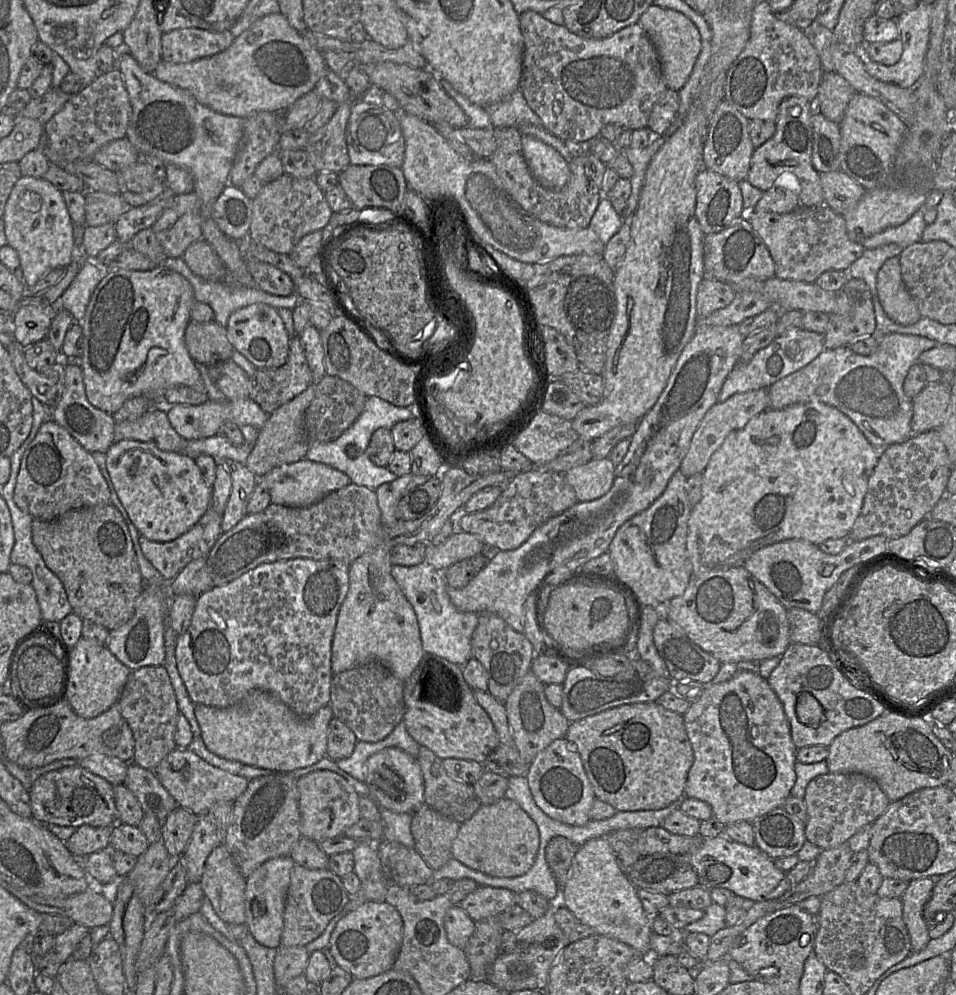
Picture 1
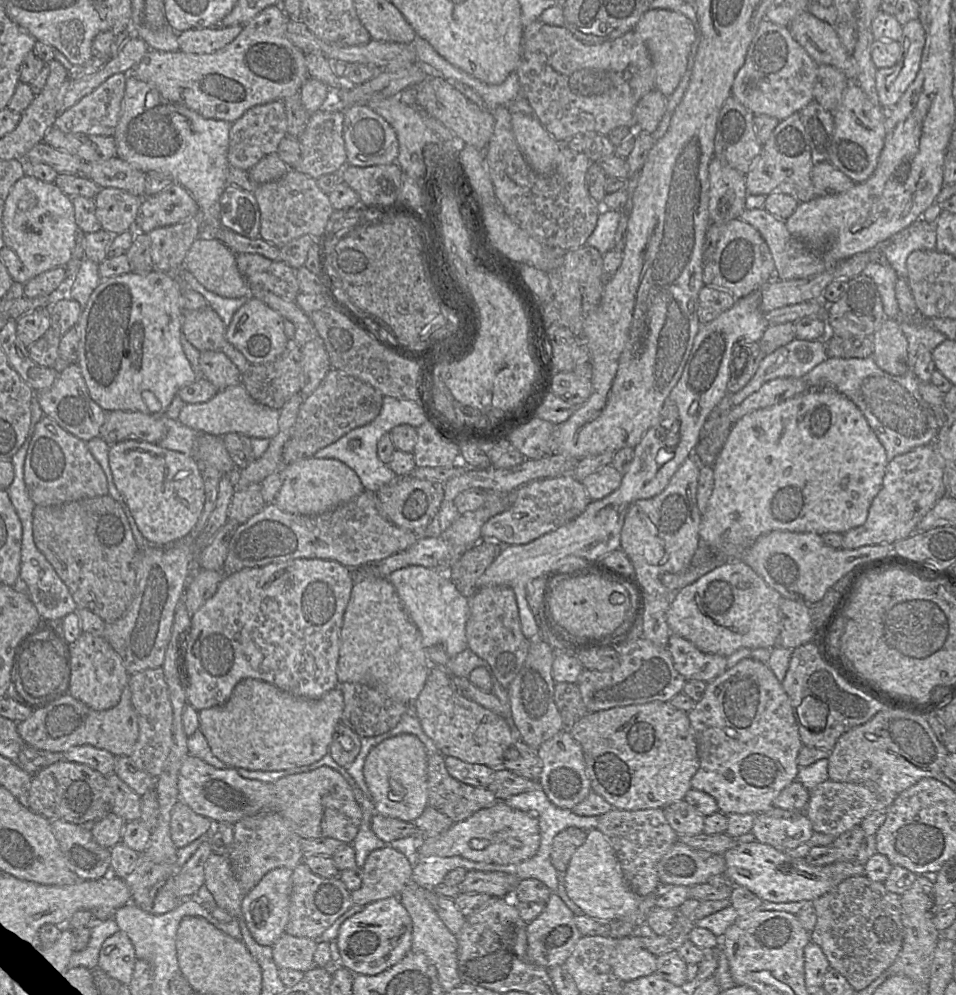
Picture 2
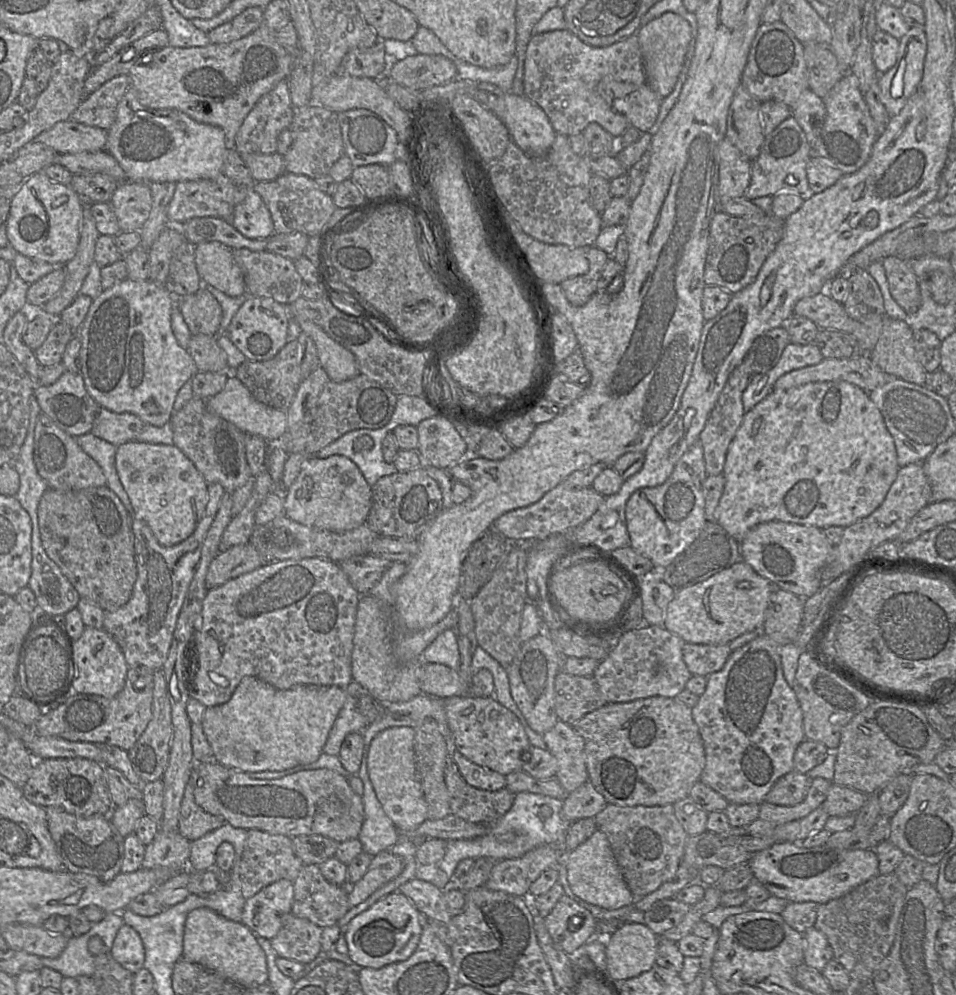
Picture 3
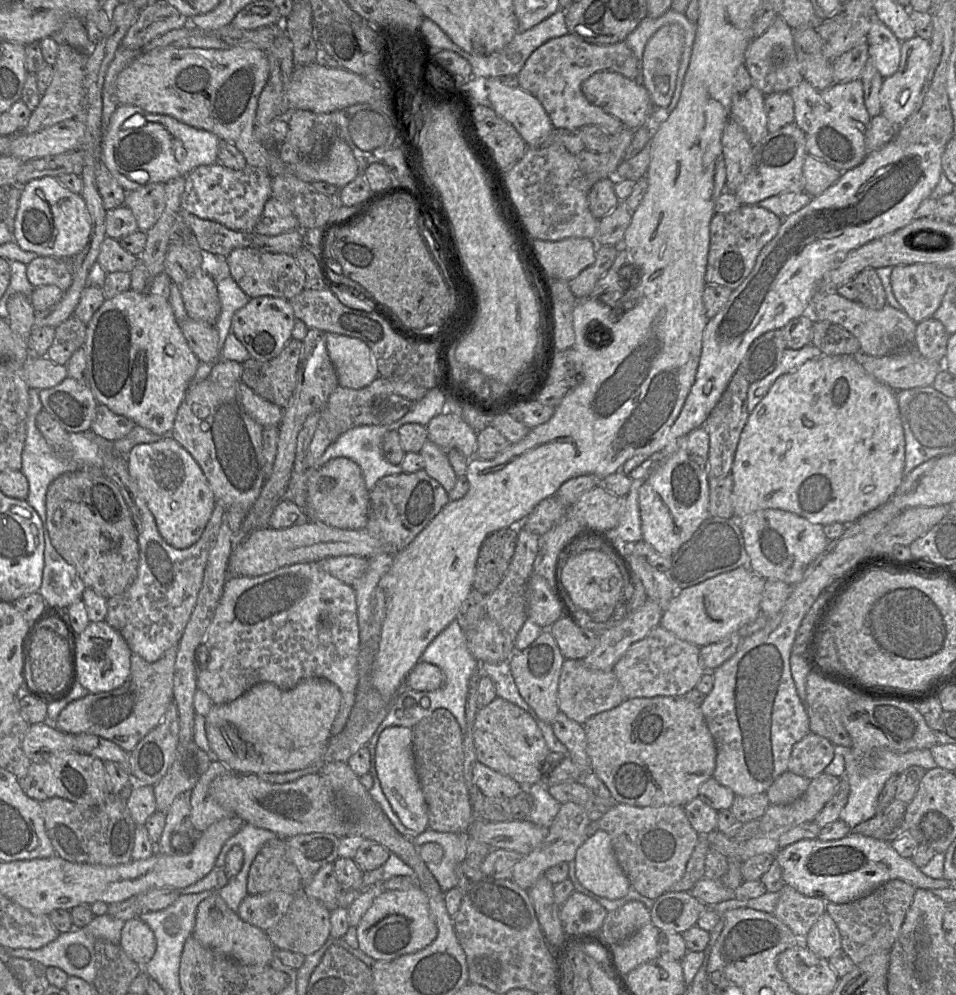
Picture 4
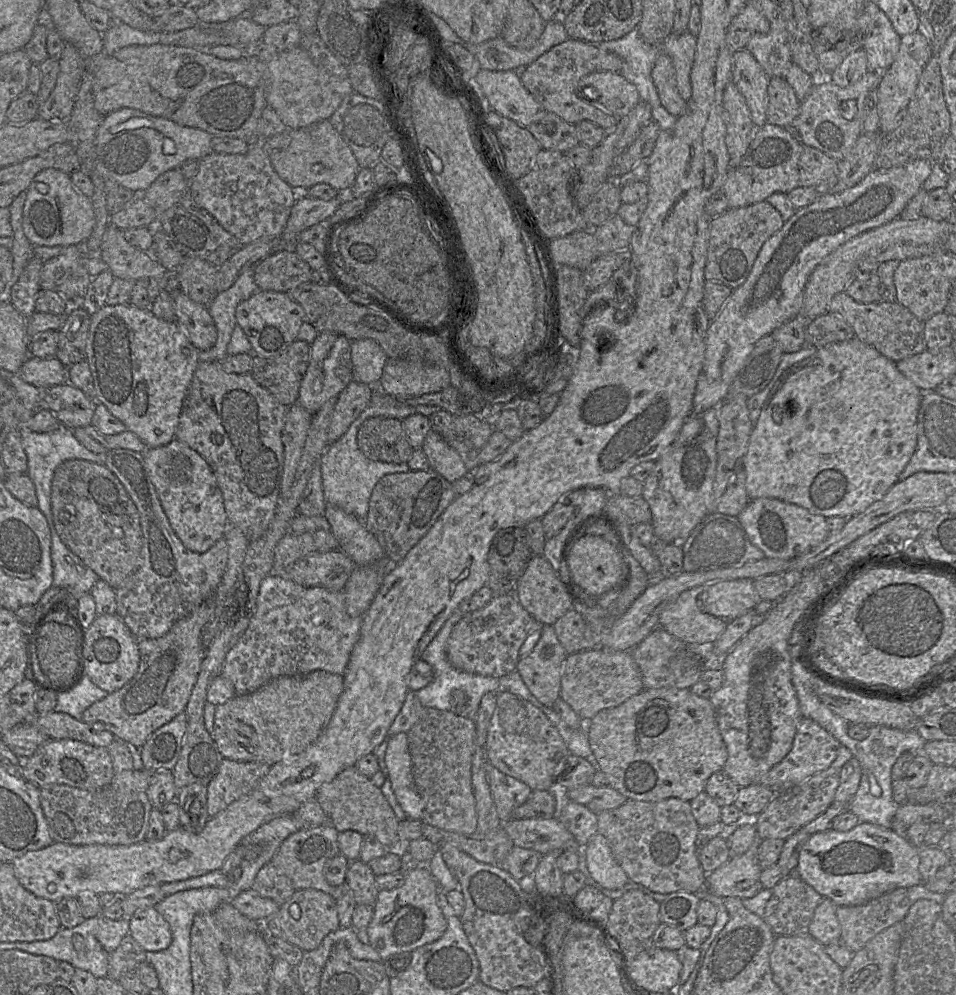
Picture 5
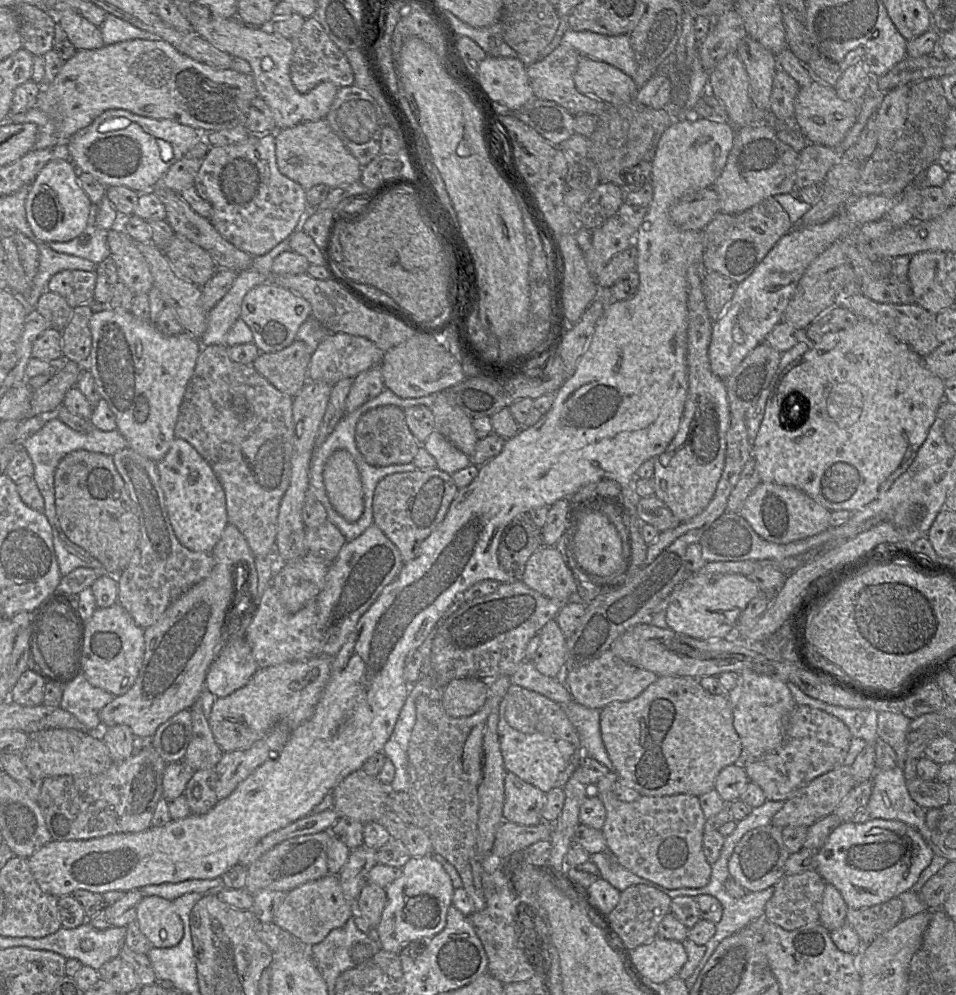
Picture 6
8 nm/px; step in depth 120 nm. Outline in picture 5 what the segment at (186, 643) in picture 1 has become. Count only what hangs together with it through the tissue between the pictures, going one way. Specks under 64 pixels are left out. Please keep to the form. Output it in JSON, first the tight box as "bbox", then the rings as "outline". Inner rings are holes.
{"bbox":[221,572,362,695],"outline":[[[271,572],[265,577],[260,585],[255,610],[252,613],[249,624],[237,643],[227,653],[221,674],[228,678],[234,685],[236,695],[252,693],[265,685],[267,682],[282,676],[306,675],[316,670],[324,670],[329,673],[344,675],[351,652],[360,637],[362,617],[352,617],[347,613],[343,591],[333,591],[322,587],[304,587],[294,581],[284,578],[278,573]]]}

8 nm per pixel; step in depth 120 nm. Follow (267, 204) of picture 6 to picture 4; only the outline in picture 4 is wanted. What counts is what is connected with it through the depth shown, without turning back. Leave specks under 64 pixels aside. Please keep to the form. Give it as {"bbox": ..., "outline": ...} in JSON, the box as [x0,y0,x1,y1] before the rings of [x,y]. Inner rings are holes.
{"bbox":[180,162,272,232],"outline":[[[220,162],[201,165],[186,175],[180,206],[199,218],[218,222],[229,229],[253,232],[266,202],[272,197],[271,184],[272,177],[267,169],[247,164],[242,170],[233,170]]]}

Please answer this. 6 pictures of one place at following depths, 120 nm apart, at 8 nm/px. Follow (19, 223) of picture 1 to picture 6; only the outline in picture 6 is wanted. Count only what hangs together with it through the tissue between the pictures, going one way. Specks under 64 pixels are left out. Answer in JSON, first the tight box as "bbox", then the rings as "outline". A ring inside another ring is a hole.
{"bbox":[25,159,95,242],"outline":[[[56,159],[48,162],[30,184],[25,201],[26,217],[39,240],[68,242],[86,231],[95,208],[79,184],[78,174],[71,160]]]}

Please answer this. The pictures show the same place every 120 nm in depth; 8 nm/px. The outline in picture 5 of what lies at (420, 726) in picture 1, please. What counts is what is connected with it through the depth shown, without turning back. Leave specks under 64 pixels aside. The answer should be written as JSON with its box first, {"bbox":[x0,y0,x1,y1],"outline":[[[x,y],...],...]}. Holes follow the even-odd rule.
{"bbox":[485,690,570,790],"outline":[[[506,690],[496,693],[496,707],[485,745],[486,760],[532,790],[555,790],[555,768],[560,760],[570,754],[557,728],[530,702]]]}

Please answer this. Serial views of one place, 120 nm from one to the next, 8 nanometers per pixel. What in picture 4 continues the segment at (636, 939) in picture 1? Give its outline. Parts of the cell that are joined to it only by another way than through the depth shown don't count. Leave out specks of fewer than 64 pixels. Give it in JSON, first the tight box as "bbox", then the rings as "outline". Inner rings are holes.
{"bbox":[576,830,630,900],"outline":[[[597,830],[577,849],[576,877],[586,889],[597,896],[616,900],[627,895],[630,882],[619,866],[610,836]]]}

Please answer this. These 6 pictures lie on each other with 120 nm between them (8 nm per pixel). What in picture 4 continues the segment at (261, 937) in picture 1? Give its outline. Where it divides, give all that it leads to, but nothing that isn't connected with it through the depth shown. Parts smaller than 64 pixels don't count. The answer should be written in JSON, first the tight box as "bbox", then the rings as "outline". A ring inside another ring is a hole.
{"bbox":[237,891,294,931],"outline":[[[282,891],[247,895],[240,903],[237,914],[244,922],[267,931],[285,915],[294,897]]]}

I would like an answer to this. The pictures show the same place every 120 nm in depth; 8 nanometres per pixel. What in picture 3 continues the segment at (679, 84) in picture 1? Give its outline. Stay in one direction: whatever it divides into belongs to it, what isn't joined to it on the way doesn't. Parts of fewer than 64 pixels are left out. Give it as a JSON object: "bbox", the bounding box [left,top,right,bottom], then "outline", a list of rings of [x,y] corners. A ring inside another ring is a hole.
{"bbox":[636,12,691,99],"outline":[[[667,12],[641,26],[636,35],[642,53],[646,84],[663,99],[673,91],[684,64],[691,40],[690,25],[680,15]]]}

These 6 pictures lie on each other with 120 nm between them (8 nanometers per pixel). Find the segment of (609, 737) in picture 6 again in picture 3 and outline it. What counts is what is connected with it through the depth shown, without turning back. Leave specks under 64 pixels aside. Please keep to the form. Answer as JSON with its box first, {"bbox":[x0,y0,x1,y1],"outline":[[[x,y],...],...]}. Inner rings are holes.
{"bbox":[575,696,705,807],"outline":[[[653,696],[645,699],[638,699],[627,703],[612,703],[588,713],[575,725],[575,731],[584,740],[584,754],[588,781],[605,798],[607,804],[613,804],[621,807],[653,807],[673,805],[674,803],[689,797],[689,793],[694,784],[700,780],[701,773],[705,767],[705,750],[698,727],[692,717],[692,708],[679,702],[675,698]]]}

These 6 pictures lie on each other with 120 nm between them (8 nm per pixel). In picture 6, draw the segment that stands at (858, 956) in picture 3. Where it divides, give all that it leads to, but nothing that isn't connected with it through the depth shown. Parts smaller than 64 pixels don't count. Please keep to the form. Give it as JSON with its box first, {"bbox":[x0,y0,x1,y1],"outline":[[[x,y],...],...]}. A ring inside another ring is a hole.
{"bbox":[846,897,903,946],"outline":[[[894,897],[887,902],[867,908],[848,908],[846,923],[853,927],[862,946],[865,946],[877,935],[894,927],[902,919],[902,913],[903,902],[899,897]]]}

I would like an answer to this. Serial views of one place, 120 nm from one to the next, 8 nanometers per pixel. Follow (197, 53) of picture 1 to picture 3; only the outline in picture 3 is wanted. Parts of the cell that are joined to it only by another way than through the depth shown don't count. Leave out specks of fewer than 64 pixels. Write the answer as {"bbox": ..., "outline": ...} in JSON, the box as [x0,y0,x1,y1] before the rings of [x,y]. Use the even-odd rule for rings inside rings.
{"bbox":[208,7,264,44],"outline":[[[249,7],[242,13],[208,32],[212,44],[229,43],[255,31],[263,20],[264,8]]]}

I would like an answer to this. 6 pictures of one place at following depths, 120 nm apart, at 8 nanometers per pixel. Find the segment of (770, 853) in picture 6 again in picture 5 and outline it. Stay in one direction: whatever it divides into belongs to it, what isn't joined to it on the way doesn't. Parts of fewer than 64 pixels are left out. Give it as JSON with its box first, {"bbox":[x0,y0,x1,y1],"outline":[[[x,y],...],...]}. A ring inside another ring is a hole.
{"bbox":[705,856,763,898],"outline":[[[743,856],[730,857],[725,864],[707,874],[705,890],[720,898],[752,898],[763,889],[760,882],[762,871],[763,869],[758,863],[757,856],[754,858]]]}

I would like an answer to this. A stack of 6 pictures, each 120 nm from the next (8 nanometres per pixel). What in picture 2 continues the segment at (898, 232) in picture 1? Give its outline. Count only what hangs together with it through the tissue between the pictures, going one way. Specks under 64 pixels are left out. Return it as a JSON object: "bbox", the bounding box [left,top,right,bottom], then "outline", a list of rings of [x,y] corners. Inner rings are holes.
{"bbox":[872,218,935,282],"outline":[[[919,218],[909,227],[878,243],[872,251],[880,251],[895,270],[897,277],[907,282],[906,260],[910,253],[935,249],[935,226]]]}

